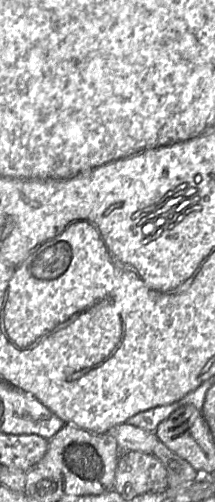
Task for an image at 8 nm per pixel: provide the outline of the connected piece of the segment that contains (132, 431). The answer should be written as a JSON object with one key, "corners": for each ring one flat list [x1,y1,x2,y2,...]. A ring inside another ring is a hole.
{"corners":[[122,423,110,428,107,432,112,436,122,452,138,451,152,454,156,442,159,441,154,432]]}

